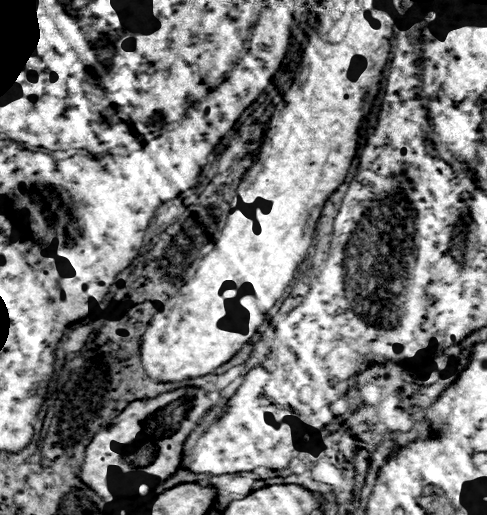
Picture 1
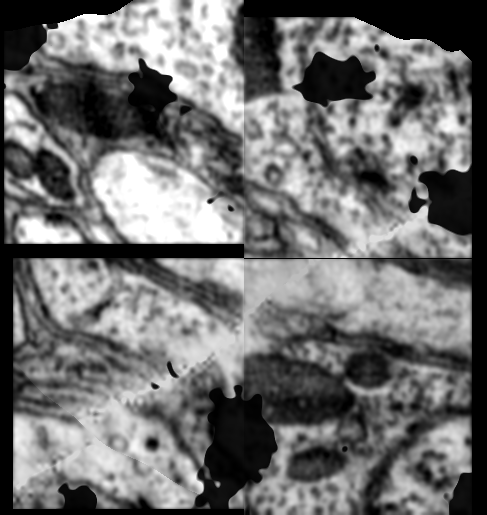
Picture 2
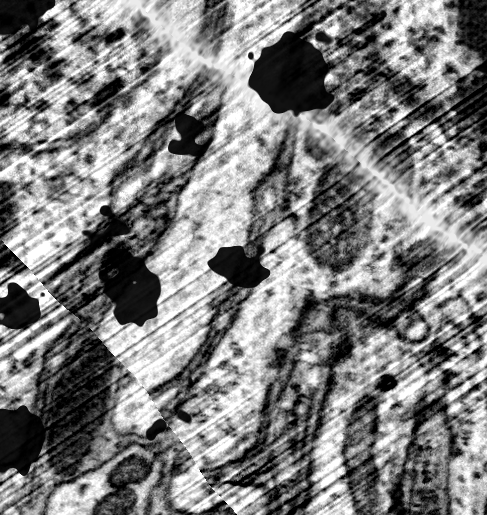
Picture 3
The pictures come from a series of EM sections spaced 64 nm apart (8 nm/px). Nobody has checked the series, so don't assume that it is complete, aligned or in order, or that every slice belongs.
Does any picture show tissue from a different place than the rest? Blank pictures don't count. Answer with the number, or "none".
none

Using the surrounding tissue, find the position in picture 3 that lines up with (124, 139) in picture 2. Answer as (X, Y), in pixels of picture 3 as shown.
(109, 393)

